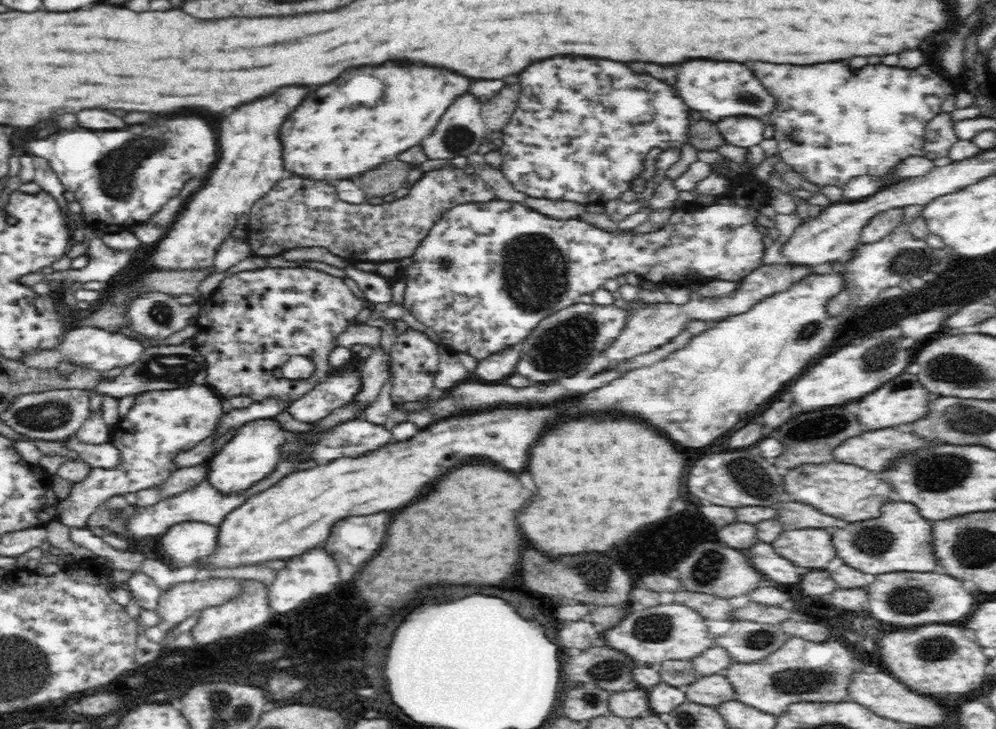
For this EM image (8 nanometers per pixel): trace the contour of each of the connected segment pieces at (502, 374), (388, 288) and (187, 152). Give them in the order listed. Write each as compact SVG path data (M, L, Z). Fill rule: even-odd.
M506 350L504 354L493 354L491 357L479 361L474 370L475 380L480 378L484 382L498 382L510 376L516 370L520 360L520 350Z
M354 264L347 266L344 272L358 284L368 304L389 303L394 298L394 292L392 292L393 283L389 278L382 277L376 272L363 272L357 269Z
M184 116L174 120L160 120L144 126L130 126L126 130L62 130L50 138L26 140L22 142L24 150L32 156L42 156L58 173L60 181L68 192L74 192L76 202L82 206L82 216L88 228L100 230L103 234L124 232L130 226L138 226L154 216L172 196L176 196L184 182L196 174L206 174L216 162L216 136L208 124L198 116Z

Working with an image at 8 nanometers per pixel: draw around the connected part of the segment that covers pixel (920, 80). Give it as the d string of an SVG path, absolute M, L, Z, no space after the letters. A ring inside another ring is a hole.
M848 60L822 62L816 66L770 62L756 62L752 66L756 66L754 70L756 74L760 74L760 80L778 98L778 112L772 114L766 122L775 130L774 139L778 141L778 154L784 163L792 166L803 178L820 186L834 185L842 188L850 178L866 173L870 173L870 176L884 177L884 181L887 181L889 170L903 158L924 157L925 126L942 112L940 105L946 102L946 98L955 94L951 83L948 84L948 80L932 72L930 66L904 70L898 66L884 64L850 66Z

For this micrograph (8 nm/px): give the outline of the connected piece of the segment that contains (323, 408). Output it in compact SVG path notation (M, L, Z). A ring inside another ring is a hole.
M357 365L352 369L336 371L308 392L306 397L292 402L286 410L298 422L315 424L353 402L361 388L359 376Z

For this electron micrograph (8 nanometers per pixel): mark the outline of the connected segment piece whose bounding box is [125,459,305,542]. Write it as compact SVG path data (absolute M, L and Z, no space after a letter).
M279 460L279 466L276 468L276 473L271 474L270 477L266 478L262 482L259 482L254 489L248 490L246 493L240 494L238 497L220 497L219 494L213 489L206 480L179 495L172 495L171 497L166 497L162 502L154 504L147 507L134 507L132 514L128 517L126 523L127 534L129 534L130 540L136 541L141 538L146 538L146 536L160 536L163 535L171 526L184 521L200 521L207 522L218 526L223 516L230 512L234 507L240 506L248 497L251 497L254 493L268 488L273 485L278 479L282 478L284 475L292 472L298 472L305 467L302 464L295 464L295 462L281 462Z

